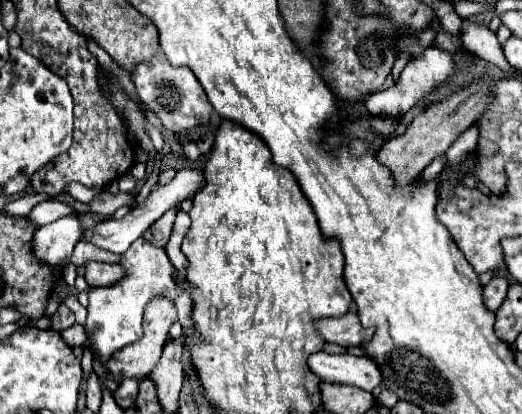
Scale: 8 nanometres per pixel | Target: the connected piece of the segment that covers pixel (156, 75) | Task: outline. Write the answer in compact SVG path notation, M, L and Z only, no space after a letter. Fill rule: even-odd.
M157 55L151 63L137 65L135 71L131 73L131 77L139 91L143 105L157 115L157 119L161 121L161 125L167 131L171 131L171 133L189 131L189 129L209 121L213 107L209 105L207 95L201 89L201 83L197 83L197 77L189 69L173 67L173 65L169 65L167 59Z

